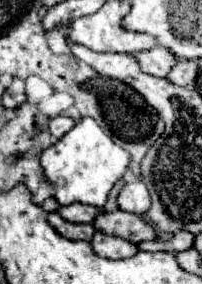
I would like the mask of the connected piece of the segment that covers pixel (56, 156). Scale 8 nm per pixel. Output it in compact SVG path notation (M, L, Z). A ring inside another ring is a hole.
M91 117L81 119L65 137L41 153L43 173L55 187L55 199L61 205L85 203L103 209L109 191L125 175L129 165L131 155L113 143L113 139L105 135L97 121Z

